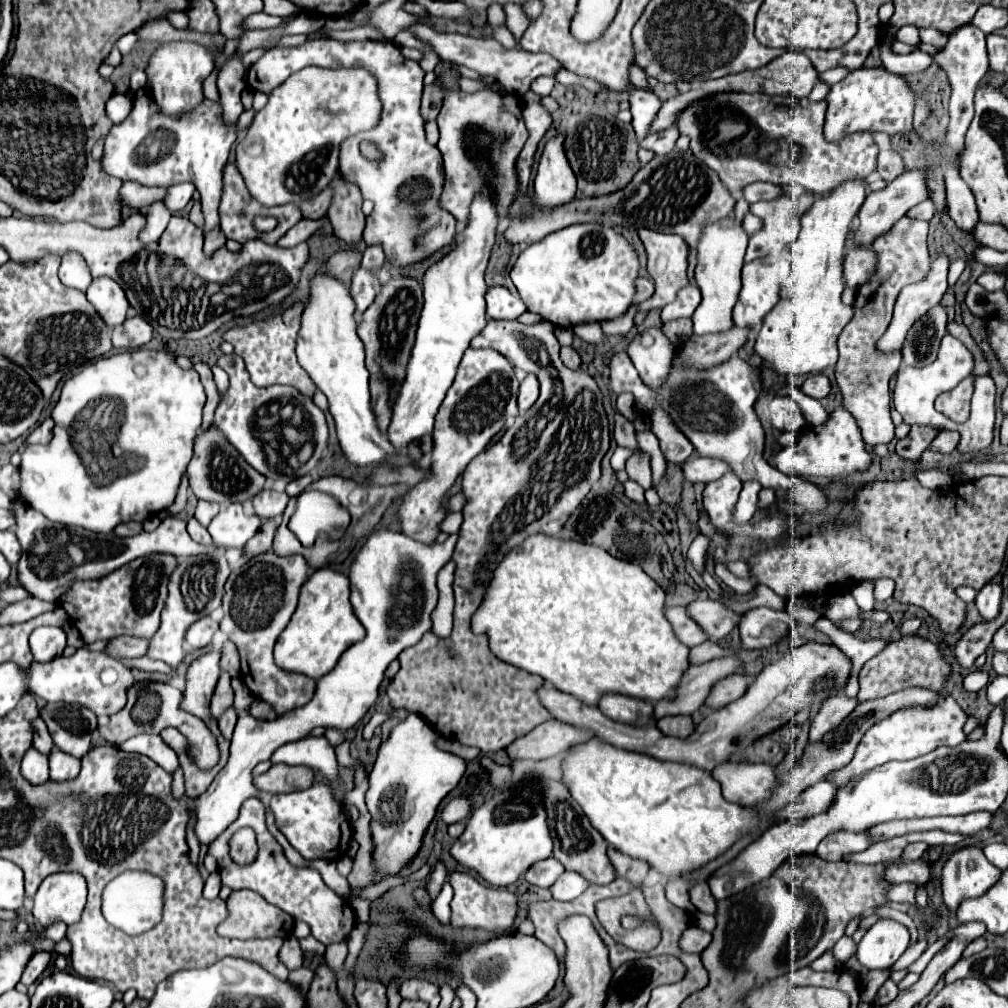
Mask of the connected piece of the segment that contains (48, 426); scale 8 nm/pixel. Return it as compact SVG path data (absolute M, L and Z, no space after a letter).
M46 418L38 428L34 428L30 432L30 436L26 438L26 442L28 444L48 444L52 440L52 436L54 436L52 430L54 430L54 420Z

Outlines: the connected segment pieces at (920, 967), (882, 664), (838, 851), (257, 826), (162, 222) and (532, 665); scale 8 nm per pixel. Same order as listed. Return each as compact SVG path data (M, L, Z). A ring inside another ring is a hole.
M947 932L943 937L939 938L934 944L929 945L926 949L926 952L918 959L918 961L911 964L911 966L908 967L909 972L915 972L915 973L922 973L930 960L933 958L934 954L936 952L939 952L944 944L948 941L948 938L952 937L952 932Z
M912 636L912 638L900 638L896 642L890 642L878 656L870 658L862 670L860 670L860 692L858 692L858 702L874 700L880 696L888 696L892 692L904 690L904 688L926 688L932 692L942 692L948 678L952 676L952 666L944 658L942 650L938 644L934 644L928 638Z
M840 831L825 837L818 848L816 854L824 860L842 860L844 854L848 852L862 852L870 846L866 832Z
M248 798L242 808L240 808L240 816L238 820L234 820L208 848L208 852L212 856L216 856L218 860L218 872L222 876L222 884L230 886L232 890L254 890L258 892L266 902L278 906L280 910L288 912L292 918L302 920L306 924L310 924L312 928L312 936L322 942L324 946L332 944L332 942L346 942L350 938L350 932L356 924L354 918L354 910L350 906L350 902L346 898L340 898L334 890L330 890L320 872L312 870L312 868L296 868L292 866L284 852L282 846L274 840L274 836L268 832L266 822L264 822L264 804L258 798ZM240 828L252 828L256 832L256 842L258 842L258 854L254 858L254 862L250 864L236 864L230 858L230 838L234 836L234 832L238 832Z
M154 202L146 208L142 208L140 214L146 218L146 226L140 232L140 240L146 242L146 244L156 242L162 236L162 232L166 230L168 220L170 220L172 214L162 206L162 202Z
M534 534L534 538L528 538L524 542L524 546L520 546L520 548L524 548L524 550L512 550L502 560L502 566L498 566L498 570L494 572L494 582L490 584L490 590L486 592L486 602L482 602L478 614L474 614L474 618L472 618L472 630L476 634L480 634L480 632L488 634L490 650L494 650L494 654L500 660L506 660L508 664L514 664L530 674L542 676L554 688L576 696L578 700L582 700L588 706L598 706L598 702L604 694L622 694L622 696L630 696L630 698L638 698L638 700L646 700L646 702L660 702L660 700L676 698L678 682L690 668L690 648L686 648L686 644L682 644L676 638L672 624L664 616L664 598L666 598L664 590L640 566L618 560L602 548L588 546L582 542L570 542L570 540L562 540L562 538L546 538L544 534Z

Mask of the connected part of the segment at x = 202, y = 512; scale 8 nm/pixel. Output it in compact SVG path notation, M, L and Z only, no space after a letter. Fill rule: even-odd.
M198 502L198 506L196 506L196 512L194 512L194 518L202 524L202 526L208 526L210 524L210 520L214 518L214 514L218 514L218 510L220 510L220 506L218 504L214 504L214 502Z

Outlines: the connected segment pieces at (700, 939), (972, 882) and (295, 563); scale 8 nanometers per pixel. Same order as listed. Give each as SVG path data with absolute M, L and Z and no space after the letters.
M690 926L684 930L680 938L680 950L690 954L700 954L712 942L712 934L700 930L698 926Z
M978 846L958 848L948 858L942 872L942 890L944 902L950 908L950 928L958 924L954 922L954 906L958 906L962 898L984 894L998 880L998 874L1000 870L986 860Z
M268 550L250 558L242 568L232 572L224 598L224 618L220 622L220 630L228 632L228 638L238 648L242 680L252 696L272 704L278 714L310 702L316 688L312 678L278 668L272 656L276 638L286 628L290 616L296 610L300 588L308 580L308 570L310 566L302 556L278 556L274 550Z

